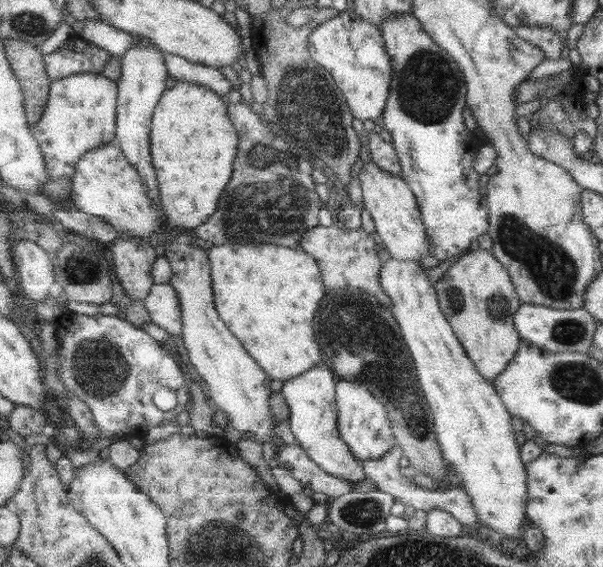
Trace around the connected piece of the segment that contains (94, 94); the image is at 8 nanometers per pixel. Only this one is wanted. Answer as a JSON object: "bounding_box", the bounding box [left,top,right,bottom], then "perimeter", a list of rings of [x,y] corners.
{"bounding_box":[33,73,119,179],"perimeter":[[[79,73],[52,83],[45,118],[33,124],[35,138],[46,156],[50,178],[72,179],[81,159],[96,147],[117,142],[119,85],[102,73]]]}

